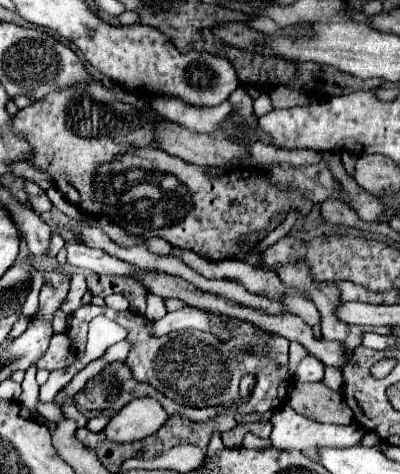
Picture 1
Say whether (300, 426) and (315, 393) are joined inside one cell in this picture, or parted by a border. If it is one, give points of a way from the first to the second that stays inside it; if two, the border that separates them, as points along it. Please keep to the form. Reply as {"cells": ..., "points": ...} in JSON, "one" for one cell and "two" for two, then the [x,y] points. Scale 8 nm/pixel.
{"cells":"two","points":[[284,404],[292,407],[299,415],[319,423],[350,425],[354,422]]}

